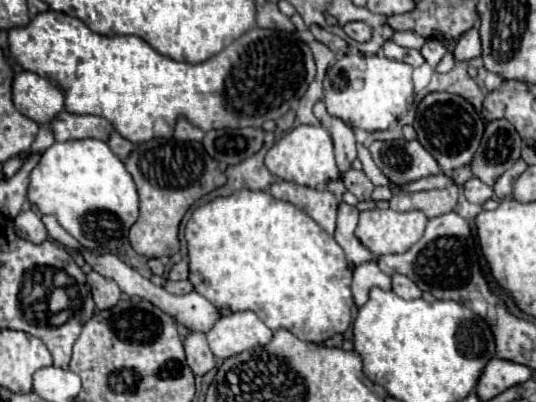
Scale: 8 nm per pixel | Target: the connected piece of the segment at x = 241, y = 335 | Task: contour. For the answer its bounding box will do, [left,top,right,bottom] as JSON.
[207,311,273,359]

